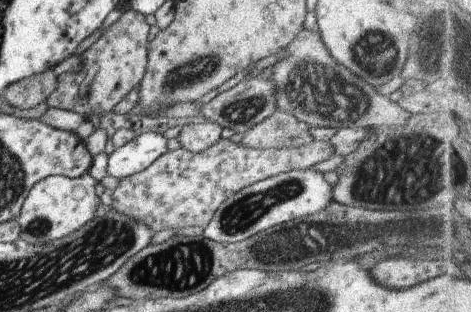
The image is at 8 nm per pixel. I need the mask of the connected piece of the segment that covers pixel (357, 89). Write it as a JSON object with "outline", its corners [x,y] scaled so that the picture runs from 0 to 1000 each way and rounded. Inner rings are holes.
{"outline":[[[639,90],[637,103],[597,160],[592,189],[573,215],[575,244],[569,250],[582,276],[584,353],[597,353],[624,369],[633,385],[652,397],[654,410],[834,410],[860,397],[864,369],[826,308],[805,301],[788,266],[779,269],[766,250],[754,247],[743,228],[720,208],[703,183],[694,154],[679,128],[675,103]]]}

